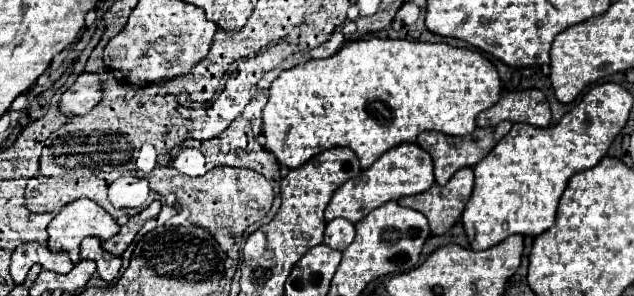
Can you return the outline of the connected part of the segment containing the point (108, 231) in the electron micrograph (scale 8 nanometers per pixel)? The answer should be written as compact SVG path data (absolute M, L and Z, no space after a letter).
M74 200L48 224L48 248L52 252L68 252L74 264L80 262L80 242L86 236L98 240L112 238L120 226L98 204L90 200Z

